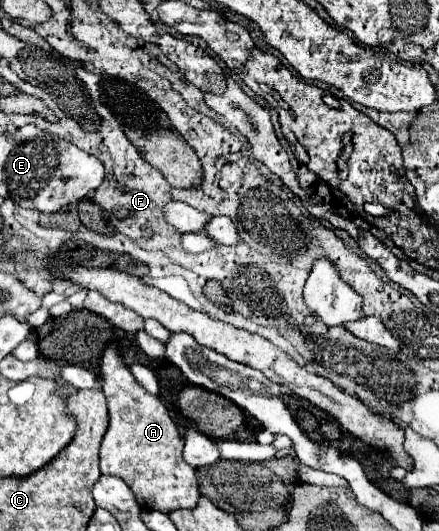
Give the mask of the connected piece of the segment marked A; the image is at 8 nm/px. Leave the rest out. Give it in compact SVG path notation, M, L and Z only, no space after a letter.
M116 339L110 341L110 345L106 347L106 351L102 355L100 373L102 373L102 391L108 399L108 413L110 413L110 425L108 425L106 435L102 439L102 445L100 445L100 469L102 469L102 473L116 475L116 477L124 479L144 509L158 509L162 513L170 513L174 509L194 509L198 505L200 491L196 485L194 467L186 465L186 461L182 459L184 441L180 439L180 433L178 433L174 421L170 419L168 409L160 401L160 397L150 395L146 389L142 389L142 385L138 385L138 381L130 373L128 365L124 363L124 359L118 353L118 341Z

